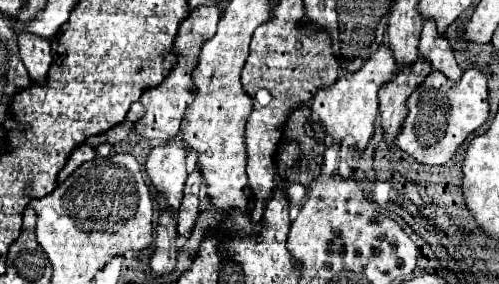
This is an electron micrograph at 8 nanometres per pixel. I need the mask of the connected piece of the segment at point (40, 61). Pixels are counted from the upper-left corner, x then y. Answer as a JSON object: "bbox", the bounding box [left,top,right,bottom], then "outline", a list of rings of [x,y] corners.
{"bbox":[19,34,53,84],"outline":[[[19,34],[19,54],[31,80],[43,84],[43,80],[47,80],[47,72],[53,62],[49,42],[31,34]]]}

